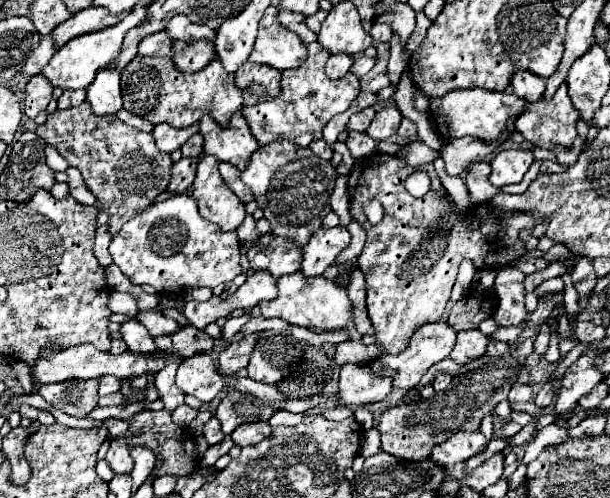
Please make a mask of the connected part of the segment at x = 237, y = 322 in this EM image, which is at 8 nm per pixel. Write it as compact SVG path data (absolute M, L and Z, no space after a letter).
M243 315L243 317L229 317L227 319L227 323L223 325L223 339L225 341L231 341L231 337L235 335L235 333L239 333L239 329L245 325L250 320L250 315Z

